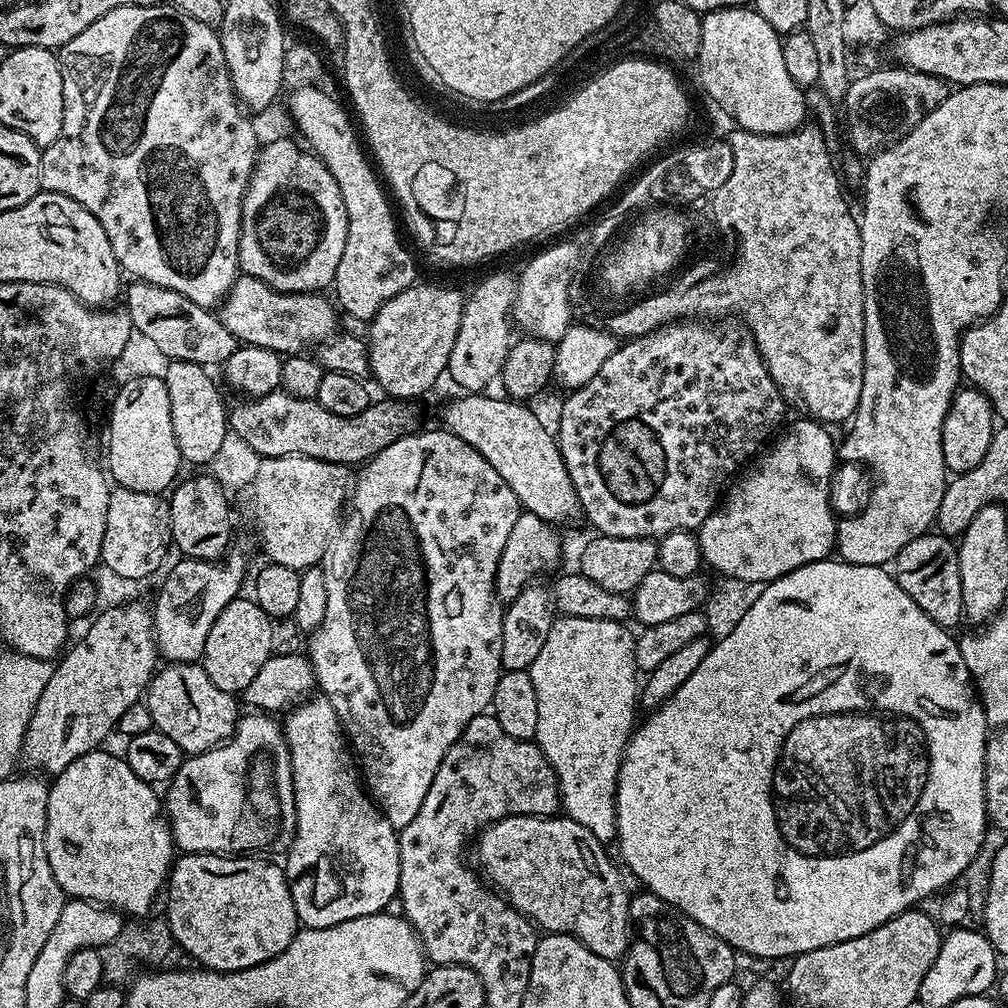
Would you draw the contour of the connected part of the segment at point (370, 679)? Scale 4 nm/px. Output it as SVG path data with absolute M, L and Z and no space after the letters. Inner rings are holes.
M417 430L411 436L398 438L398 442L390 442L390 446L383 448L373 460L367 461L355 473L342 513L342 523L326 556L326 618L322 618L318 627L312 629L307 637L306 649L319 691L330 702L330 706L334 706L344 725L368 795L376 801L376 807L388 819L390 826L397 830L414 822L422 801L426 799L426 790L430 790L430 782L434 782L434 774L438 774L438 766L442 766L442 758L446 758L450 746L458 742L474 718L489 711L494 698L494 686L498 686L502 671L500 659L504 608L496 596L498 558L502 558L506 538L510 538L510 529L514 527L514 522L518 522L522 511L518 498L514 498L514 490L506 486L498 470L494 470L494 466L490 466L490 462L486 462L486 458L482 458L474 446L443 430L424 431Z

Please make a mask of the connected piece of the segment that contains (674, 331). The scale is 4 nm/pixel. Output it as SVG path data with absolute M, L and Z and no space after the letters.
M681 318L675 322L664 322L650 334L631 337L627 342L621 343L616 352L610 354L610 358L606 358L602 370L598 370L598 374L594 374L590 382L569 391L567 395L564 405L560 408L560 429L555 429L554 432L556 443L560 445L566 470L574 482L583 519L588 519L596 527L595 531L599 535L614 538L651 540L670 534L674 530L699 529L700 524L706 522L706 518L720 503L722 493L729 487L733 477L769 443L768 435L779 426L780 419L784 416L784 408L786 409L784 395L768 373L768 367L751 330L740 322L705 322L700 318Z

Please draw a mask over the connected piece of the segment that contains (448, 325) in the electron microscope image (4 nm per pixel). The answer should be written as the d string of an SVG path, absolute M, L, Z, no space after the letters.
M417 282L412 287L402 290L390 302L386 302L376 311L368 325L366 343L368 346L368 366L371 379L376 379L385 388L389 397L411 401L412 396L420 396L428 392L436 384L436 379L448 371L450 350L454 350L454 338L458 338L458 330L462 322L465 293L456 288L443 288L440 284L423 284Z

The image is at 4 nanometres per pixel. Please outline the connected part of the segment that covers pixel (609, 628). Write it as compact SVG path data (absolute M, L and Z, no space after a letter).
M560 616L553 619L550 626L550 634L546 634L546 642L534 658L532 667L528 669L528 677L534 682L534 690L538 693L538 730L536 731L535 743L539 744L544 757L550 762L554 770L556 780L560 783L560 802L563 815L569 816L578 826L586 826L594 838L601 842L610 842L616 840L616 783L620 773L620 764L624 760L624 751L628 745L628 739L632 736L634 725L637 723L636 712L638 713L638 680L636 684L636 675L638 669L636 666L636 641L637 637L632 636L627 623L618 620L599 620L598 618L578 618L577 616Z

